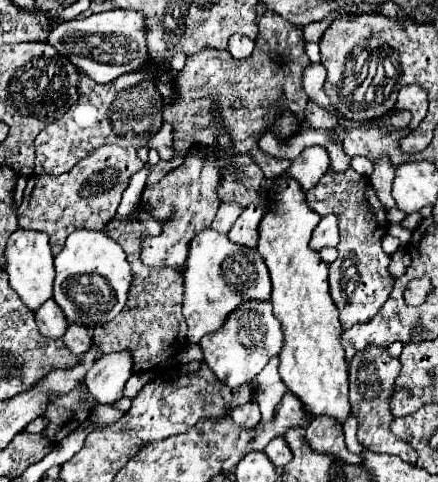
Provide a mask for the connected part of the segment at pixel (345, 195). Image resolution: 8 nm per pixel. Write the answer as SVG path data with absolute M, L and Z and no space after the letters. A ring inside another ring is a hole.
M348 169L346 173L328 171L312 191L306 191L306 203L322 217L328 213L340 217L340 243L336 245L338 259L330 265L330 295L338 307L342 329L368 323L368 319L372 319L388 301L394 285L388 275L390 255L386 255L380 245L388 231L386 209L380 205L370 179L358 175L354 169Z

